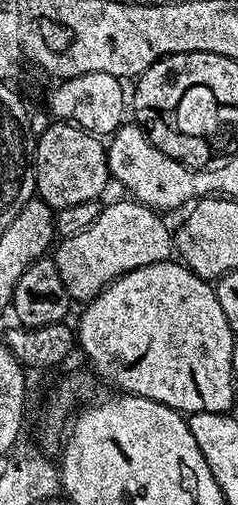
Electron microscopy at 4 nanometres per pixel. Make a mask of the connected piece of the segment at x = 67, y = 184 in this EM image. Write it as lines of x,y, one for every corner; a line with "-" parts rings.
53,121
45,132
38,134
35,139
35,166
37,168
36,198
54,209
67,205
79,205
82,201
100,200
104,186
111,176
109,173
109,152
106,144
98,136
74,123

